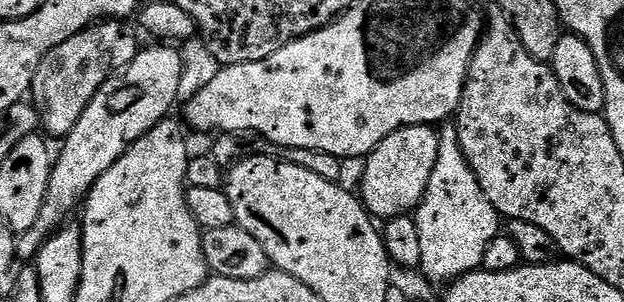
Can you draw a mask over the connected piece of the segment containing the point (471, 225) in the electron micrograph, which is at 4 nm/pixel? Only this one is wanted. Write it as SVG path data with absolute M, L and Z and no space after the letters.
M454 126L446 127L439 131L439 156L437 165L433 165L433 177L429 177L429 185L413 215L421 236L419 267L433 282L442 285L480 270L489 241L501 233L499 210L485 197L459 144L458 130Z

